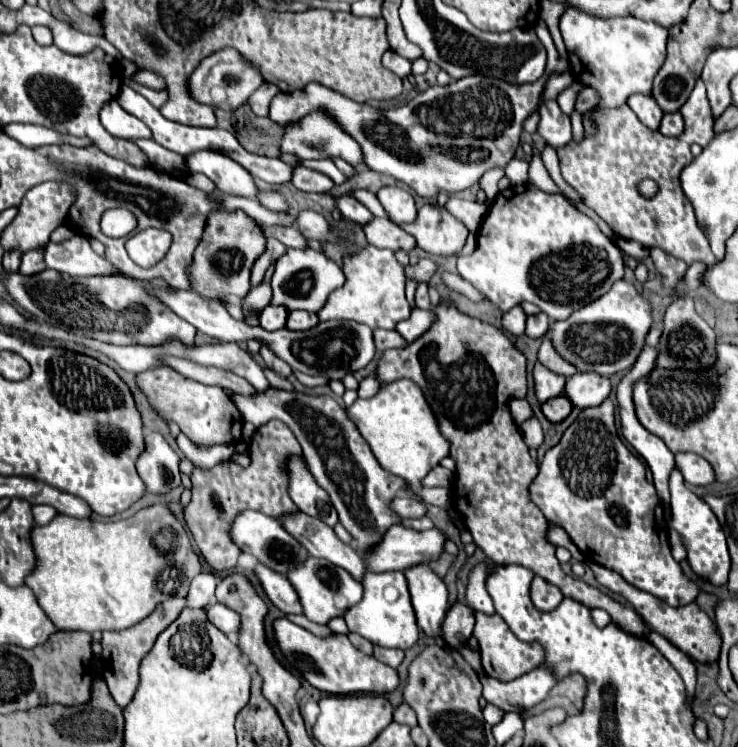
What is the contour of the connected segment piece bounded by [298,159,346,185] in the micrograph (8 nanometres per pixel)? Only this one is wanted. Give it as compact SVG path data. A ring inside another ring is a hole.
M298 159L298 163L300 165L304 165L304 167L308 167L308 169L316 169L316 171L320 171L320 173L324 173L324 175L328 175L336 185L342 185L346 179L344 179L344 175L338 171L338 167L332 163L332 161L328 161L328 159L320 159L320 161L306 161L306 159Z

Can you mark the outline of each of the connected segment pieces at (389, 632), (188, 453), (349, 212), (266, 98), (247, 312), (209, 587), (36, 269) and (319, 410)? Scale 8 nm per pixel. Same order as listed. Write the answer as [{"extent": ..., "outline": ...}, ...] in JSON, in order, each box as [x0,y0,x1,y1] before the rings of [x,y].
[{"extent":[344,571,420,649],"outline":[[[402,571],[366,573],[362,585],[364,585],[362,601],[356,607],[350,607],[344,615],[348,629],[382,647],[400,647],[400,649],[412,647],[418,641],[420,629],[416,623],[414,607],[410,603],[410,593],[404,573]]]},{"extent":[176,433,234,469],"outline":[[[184,433],[178,435],[178,441],[176,443],[178,443],[180,453],[186,459],[190,459],[194,463],[194,467],[198,467],[198,469],[212,469],[214,465],[228,461],[232,457],[232,453],[234,453],[234,445],[200,447],[196,443],[190,443],[190,439]]]},{"extent":[338,197,374,225],"outline":[[[340,197],[340,199],[338,199],[338,207],[340,207],[340,213],[342,213],[346,219],[350,219],[350,221],[354,221],[354,223],[360,223],[360,225],[370,223],[372,217],[374,217],[374,215],[372,215],[362,203],[358,203],[354,197]]]},{"extent":[248,83,280,117],"outline":[[[264,83],[258,91],[252,93],[252,97],[248,99],[248,105],[250,109],[260,115],[260,117],[266,117],[268,115],[268,107],[270,107],[270,101],[272,97],[278,93],[280,89],[276,85],[270,85],[270,83]]]},{"extent":[242,283,272,319],"outline":[[[260,283],[258,287],[250,289],[250,293],[242,299],[242,313],[244,313],[244,319],[258,315],[258,313],[270,303],[270,297],[272,297],[270,283]]]},{"extent":[186,571,218,609],"outline":[[[202,571],[200,575],[196,575],[192,579],[190,591],[186,595],[186,607],[204,607],[204,609],[208,609],[208,605],[214,601],[216,583],[218,583],[218,579],[214,577],[212,571]]]},{"extent":[20,249,44,275],"outline":[[[34,249],[22,255],[22,265],[20,265],[20,275],[36,275],[44,271],[44,259],[42,259],[42,249]]]},{"extent":[232,387,406,553],"outline":[[[270,387],[266,393],[258,393],[254,397],[232,395],[232,401],[240,409],[244,421],[254,423],[256,427],[272,419],[284,421],[290,427],[302,447],[308,469],[318,485],[328,491],[330,501],[340,515],[340,523],[356,539],[356,549],[360,553],[376,545],[390,525],[400,523],[400,519],[388,509],[388,503],[400,489],[406,489],[406,483],[378,465],[366,439],[332,397],[306,395],[302,391],[290,393]]]}]

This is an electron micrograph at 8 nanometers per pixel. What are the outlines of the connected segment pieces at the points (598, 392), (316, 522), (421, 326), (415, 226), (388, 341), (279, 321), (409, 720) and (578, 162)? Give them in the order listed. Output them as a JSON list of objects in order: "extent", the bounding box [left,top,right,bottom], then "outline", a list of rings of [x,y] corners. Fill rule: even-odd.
[{"extent":[564,373,610,409],"outline":[[[576,373],[566,381],[564,397],[578,409],[600,405],[610,395],[610,379],[598,373]]]},{"extent":[280,511,366,579],"outline":[[[300,511],[288,513],[280,517],[280,523],[286,527],[290,535],[308,551],[310,557],[322,557],[330,563],[346,569],[354,579],[362,579],[366,567],[362,557],[356,553],[352,545],[342,543],[332,527],[320,523],[320,519],[312,519]]]},{"extent":[396,309,434,343],"outline":[[[414,309],[406,321],[400,321],[396,325],[396,331],[400,331],[400,335],[408,343],[412,343],[420,335],[424,335],[424,331],[428,331],[428,325],[432,325],[432,323],[434,323],[434,311],[432,309]]]},{"extent":[404,205,468,257],"outline":[[[424,205],[414,223],[404,229],[416,237],[420,249],[434,257],[450,257],[460,253],[466,243],[468,229],[440,205]]]},{"extent":[374,329,408,353],"outline":[[[374,329],[374,341],[376,341],[376,349],[380,353],[384,353],[386,349],[408,345],[408,343],[404,343],[404,339],[400,339],[400,335],[396,335],[396,331],[388,331],[388,329]]]},{"extent":[258,305,288,331],"outline":[[[268,305],[260,313],[258,319],[260,319],[260,327],[264,327],[266,331],[276,331],[276,329],[284,327],[286,317],[288,317],[288,311],[284,307],[272,307],[272,305]]]},{"extent":[394,703,416,727],"outline":[[[402,703],[400,707],[394,709],[394,721],[396,723],[404,723],[408,727],[414,727],[416,725],[416,715],[414,715],[414,711],[406,703]]]},{"extent":[558,79,716,265],"outline":[[[698,79],[692,95],[680,108],[686,129],[680,137],[664,137],[660,131],[650,131],[630,109],[608,109],[596,115],[598,133],[584,137],[580,145],[568,143],[558,151],[562,177],[572,185],[592,211],[596,211],[622,239],[632,239],[644,247],[660,247],[668,255],[674,255],[688,265],[702,261],[712,265],[716,259],[710,251],[708,239],[700,231],[694,219],[694,209],[680,187],[680,171],[694,159],[690,145],[706,145],[712,141],[712,111],[706,97],[704,81]],[[644,179],[652,179],[658,185],[658,193],[650,199],[640,195],[638,185]]]}]

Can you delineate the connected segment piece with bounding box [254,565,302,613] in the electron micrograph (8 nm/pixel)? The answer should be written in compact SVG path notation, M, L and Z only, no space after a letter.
M256 565L254 567L254 575L258 577L266 597L282 611L282 613L302 613L300 607L300 599L296 595L296 591L292 589L292 585L288 583L288 579L264 565Z

